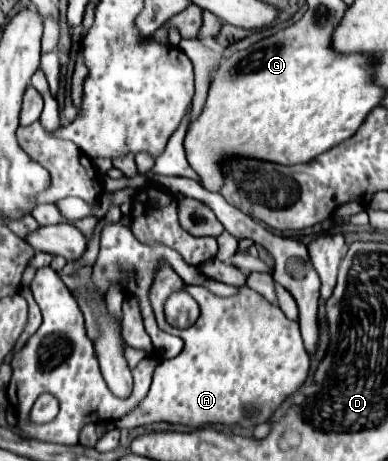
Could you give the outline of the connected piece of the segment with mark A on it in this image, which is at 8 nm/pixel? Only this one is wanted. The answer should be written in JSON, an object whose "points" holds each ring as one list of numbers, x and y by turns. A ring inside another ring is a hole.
{"points":[[163,261,159,265,161,267,155,271,157,277,153,277,151,283,149,301,157,325,165,333,179,335,185,345,177,357,157,365,147,397,139,403,137,411,115,421,117,427,133,429,157,421,189,427,255,427,267,423,277,407,281,407,281,403,293,395,309,375,310,356,303,349,299,323,287,319,277,305,271,305,249,287,241,287,233,297,217,297,203,285,191,285,185,289,199,303,201,315,189,329,175,329,165,321,163,303,171,291,183,289,183,281,175,275,171,265],[245,407,257,407,259,415,247,419,243,415]]}

